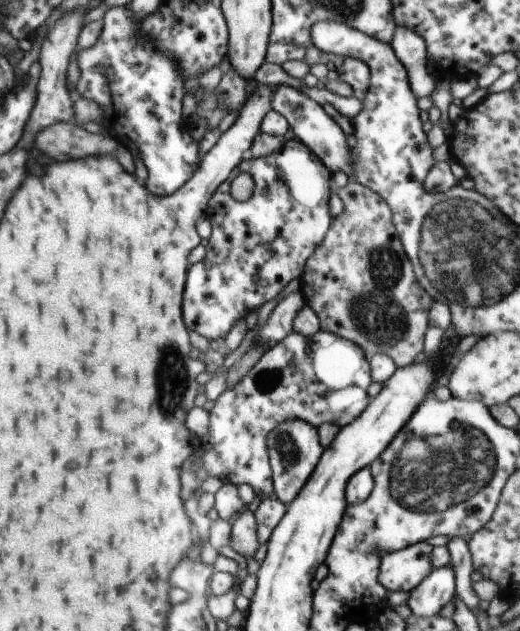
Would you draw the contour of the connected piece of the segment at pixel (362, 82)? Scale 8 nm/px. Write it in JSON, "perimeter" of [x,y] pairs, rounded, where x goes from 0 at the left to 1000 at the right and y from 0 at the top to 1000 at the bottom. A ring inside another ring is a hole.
{"perimeter":[[[633,82],[627,90],[631,90],[631,98],[637,97],[644,103],[650,127],[669,132],[679,141],[677,151],[685,157],[698,158],[704,154],[704,146],[712,138],[712,127],[715,124],[710,101],[692,92],[652,89],[650,86],[635,86]]]}

